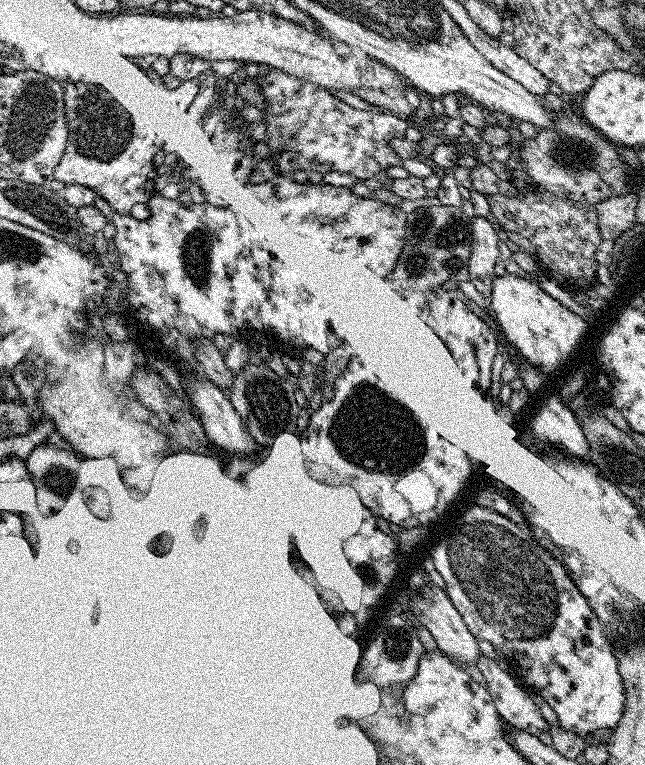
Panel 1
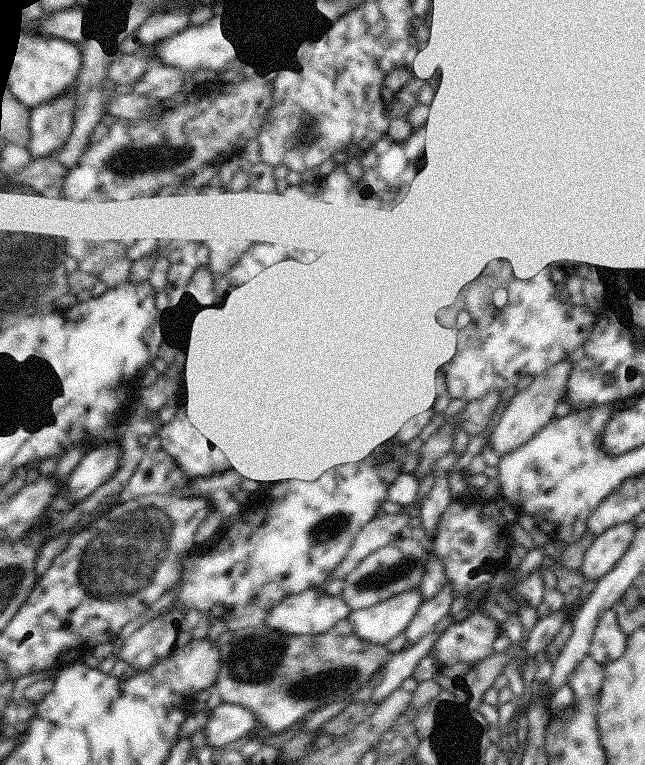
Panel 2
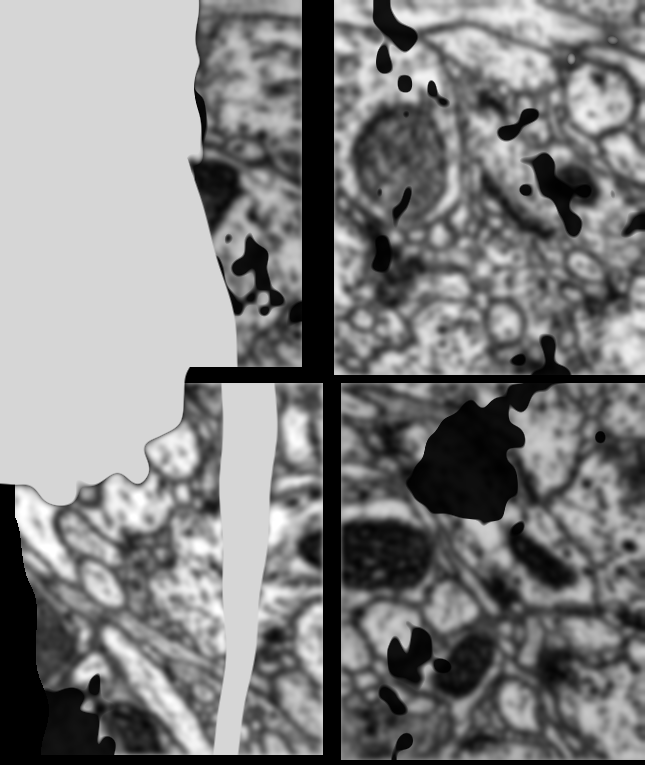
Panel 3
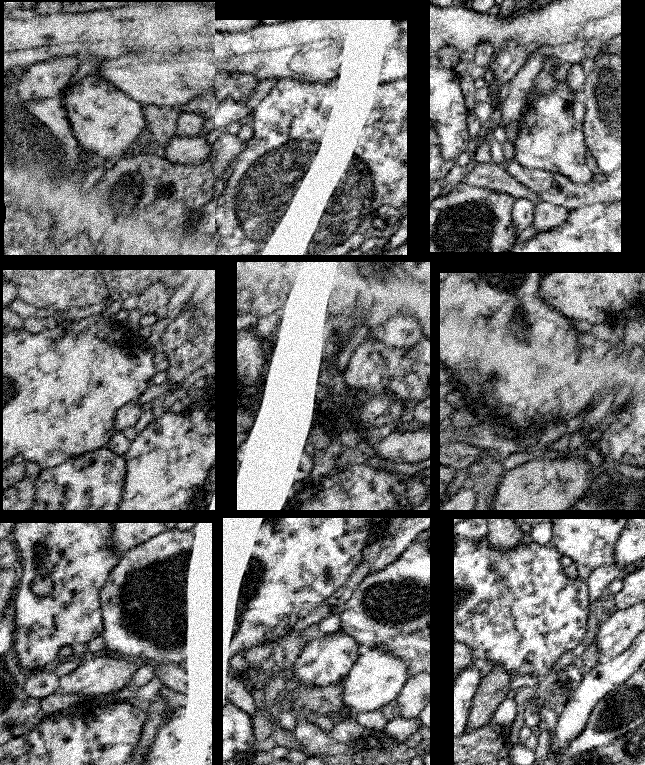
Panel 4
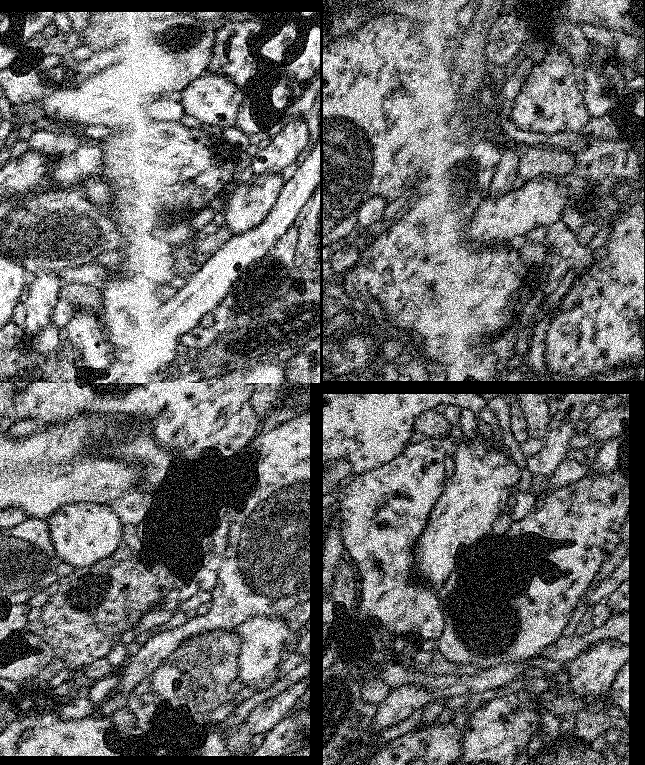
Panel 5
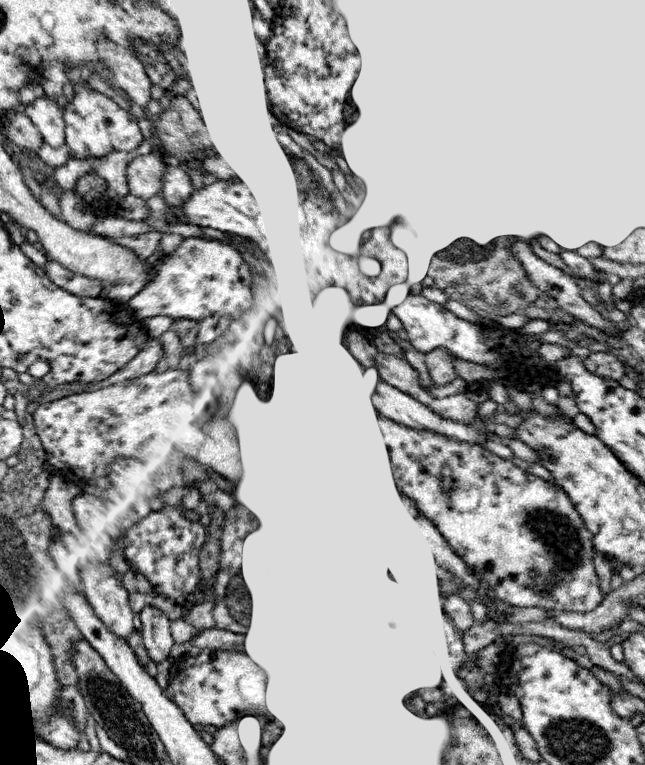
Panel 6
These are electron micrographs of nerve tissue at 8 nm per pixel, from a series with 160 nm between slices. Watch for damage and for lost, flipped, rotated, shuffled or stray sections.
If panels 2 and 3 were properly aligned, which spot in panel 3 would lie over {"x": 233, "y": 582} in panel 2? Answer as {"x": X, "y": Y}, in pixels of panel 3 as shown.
{"x": 504, "y": 548}

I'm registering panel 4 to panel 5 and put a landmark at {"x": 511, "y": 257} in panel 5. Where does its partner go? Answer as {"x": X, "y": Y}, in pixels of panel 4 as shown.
{"x": 552, "y": 340}

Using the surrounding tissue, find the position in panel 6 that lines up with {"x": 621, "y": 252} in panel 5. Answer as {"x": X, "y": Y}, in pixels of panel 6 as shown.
{"x": 49, "y": 292}

